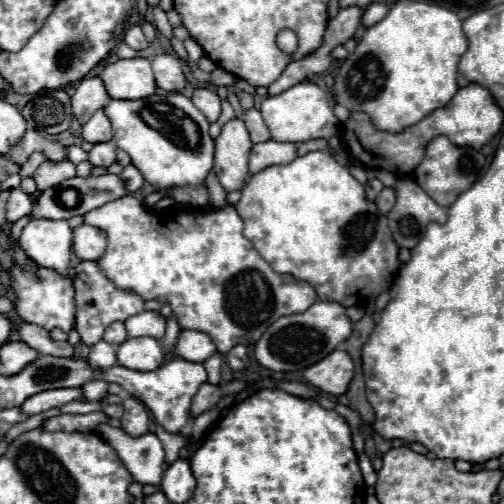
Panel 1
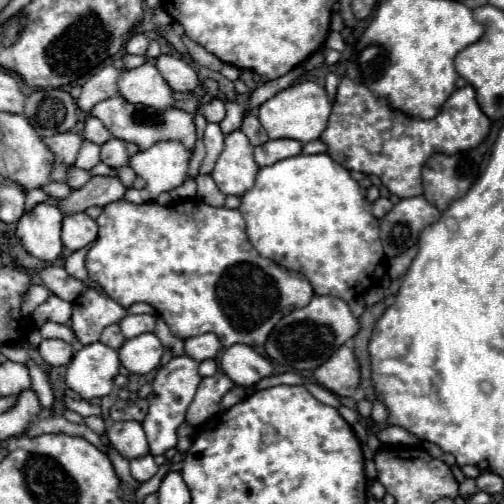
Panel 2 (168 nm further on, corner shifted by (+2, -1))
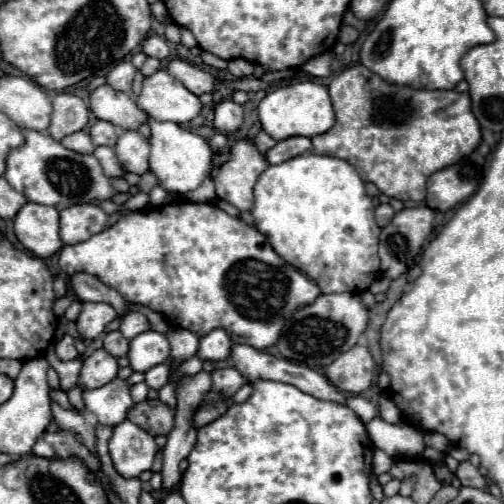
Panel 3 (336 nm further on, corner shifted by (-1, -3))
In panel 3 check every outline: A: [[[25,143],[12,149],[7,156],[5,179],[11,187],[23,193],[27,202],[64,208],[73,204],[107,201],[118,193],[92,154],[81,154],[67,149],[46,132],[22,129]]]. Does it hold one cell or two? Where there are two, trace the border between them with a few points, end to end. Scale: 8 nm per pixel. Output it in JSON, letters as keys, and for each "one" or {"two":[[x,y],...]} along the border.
{"A":"one"}

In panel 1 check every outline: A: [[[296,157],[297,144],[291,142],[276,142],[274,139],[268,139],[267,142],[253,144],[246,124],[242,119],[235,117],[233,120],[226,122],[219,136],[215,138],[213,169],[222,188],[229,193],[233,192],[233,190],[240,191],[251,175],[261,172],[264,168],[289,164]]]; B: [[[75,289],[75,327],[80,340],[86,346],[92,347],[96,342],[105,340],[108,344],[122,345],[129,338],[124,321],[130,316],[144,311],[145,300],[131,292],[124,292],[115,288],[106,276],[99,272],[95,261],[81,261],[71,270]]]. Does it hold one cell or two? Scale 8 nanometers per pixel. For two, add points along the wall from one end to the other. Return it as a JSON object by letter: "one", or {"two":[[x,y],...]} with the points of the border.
{"A":{"two":[[253,144],[248,156],[248,173],[250,175]]},"B":{"two":[[123,322],[114,321],[103,332],[103,338]]}}

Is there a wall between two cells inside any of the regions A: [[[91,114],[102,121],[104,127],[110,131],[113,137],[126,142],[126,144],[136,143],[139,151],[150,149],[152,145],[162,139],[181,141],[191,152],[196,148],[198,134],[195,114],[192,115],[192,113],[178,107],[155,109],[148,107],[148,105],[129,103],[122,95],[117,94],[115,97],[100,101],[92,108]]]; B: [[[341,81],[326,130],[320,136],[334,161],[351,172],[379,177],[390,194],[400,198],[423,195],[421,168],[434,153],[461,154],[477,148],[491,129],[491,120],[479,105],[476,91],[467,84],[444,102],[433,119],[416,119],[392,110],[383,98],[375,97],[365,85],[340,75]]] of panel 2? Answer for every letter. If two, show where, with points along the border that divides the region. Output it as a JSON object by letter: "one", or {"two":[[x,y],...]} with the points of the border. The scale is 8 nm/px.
{"A":"one","B":"one"}

